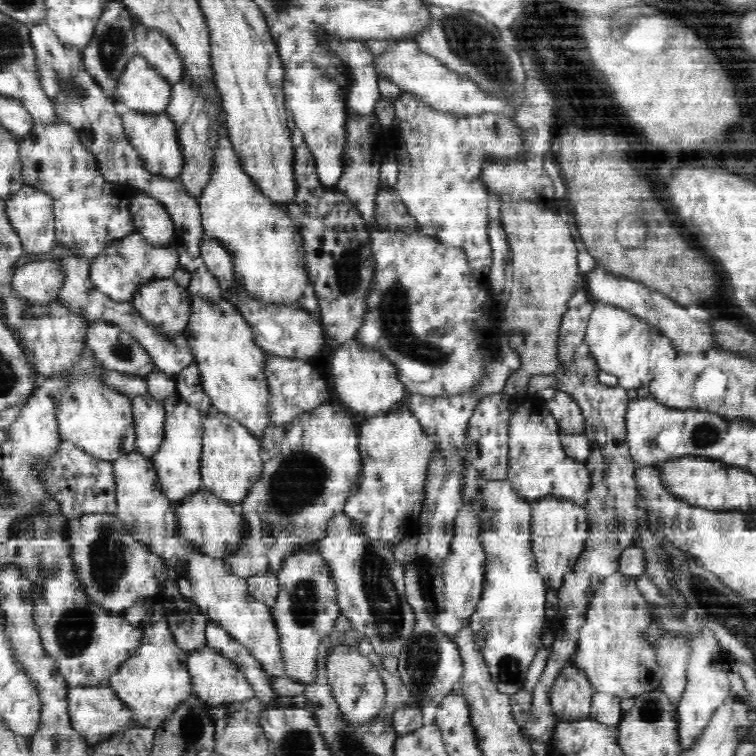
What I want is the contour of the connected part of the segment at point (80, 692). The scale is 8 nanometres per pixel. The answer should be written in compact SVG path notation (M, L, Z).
M108 685L100 688L70 688L68 710L72 726L92 747L107 742L118 732L126 732L139 727L136 711L126 701L120 699Z

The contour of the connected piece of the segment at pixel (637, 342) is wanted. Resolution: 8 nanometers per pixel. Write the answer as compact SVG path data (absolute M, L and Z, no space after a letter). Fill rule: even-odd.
M602 301L596 303L590 314L583 340L584 346L598 360L603 376L615 379L626 390L638 389L651 382L660 368L668 368L668 360L677 353L672 351L672 343L656 327L628 309Z

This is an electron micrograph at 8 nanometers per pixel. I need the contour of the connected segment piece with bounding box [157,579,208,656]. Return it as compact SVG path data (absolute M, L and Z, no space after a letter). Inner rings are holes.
M174 579L159 584L158 604L171 630L177 647L186 655L208 647L206 628L208 620L199 608L176 592Z

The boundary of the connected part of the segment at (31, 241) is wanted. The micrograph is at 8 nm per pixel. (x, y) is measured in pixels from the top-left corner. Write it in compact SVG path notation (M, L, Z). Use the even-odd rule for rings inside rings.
M25 183L5 201L8 217L22 239L24 253L40 254L55 247L54 197L50 193Z

